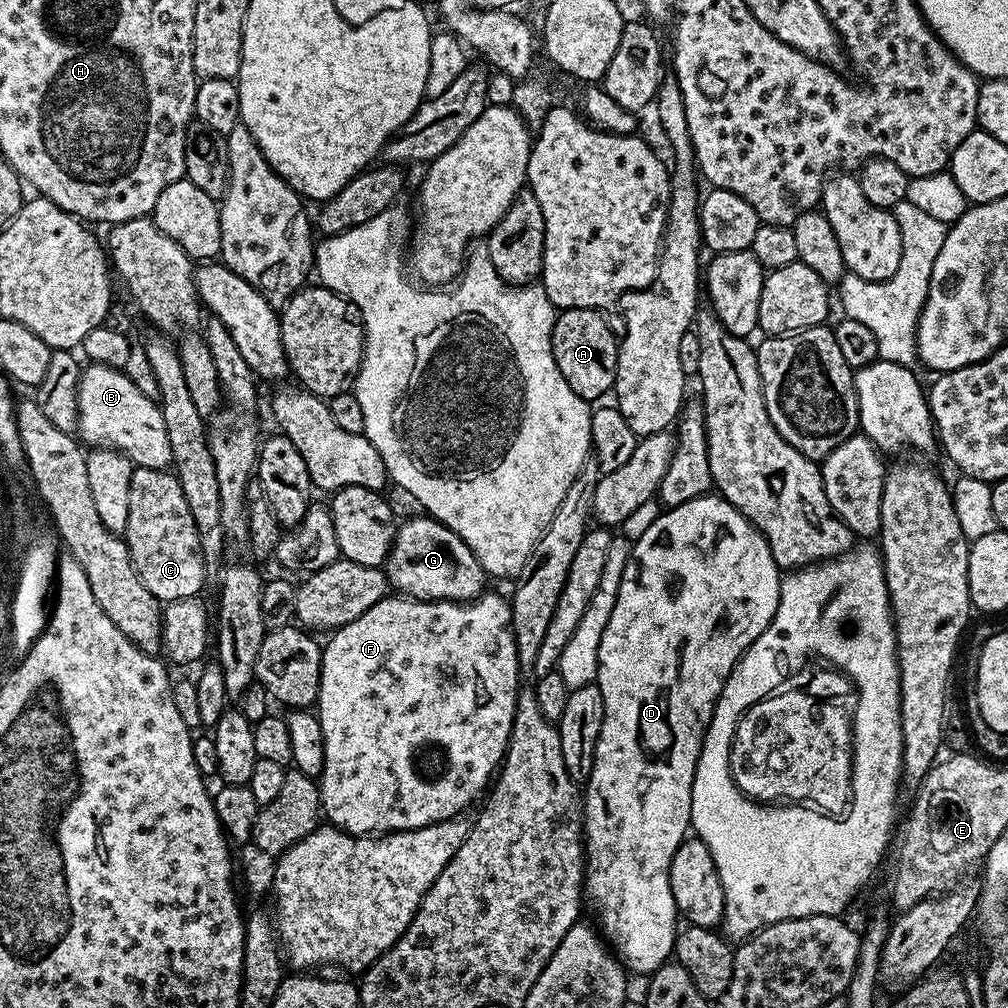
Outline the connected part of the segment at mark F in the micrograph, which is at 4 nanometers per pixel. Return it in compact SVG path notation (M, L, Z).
M399 594L391 595L377 604L369 603L366 614L335 629L329 635L332 637L329 638L328 645L325 643L322 648L324 657L320 663L320 693L314 705L320 717L324 739L324 768L318 777L320 806L323 819L331 827L343 828L354 836L408 832L412 828L441 824L443 820L459 817L463 813L460 811L470 807L472 800L479 801L482 793L489 787L494 773L501 767L508 750L508 735L512 733L512 719L516 713L516 694L522 684L512 633L512 610L505 597L503 600L500 596L485 594L471 602L453 602L409 600Z

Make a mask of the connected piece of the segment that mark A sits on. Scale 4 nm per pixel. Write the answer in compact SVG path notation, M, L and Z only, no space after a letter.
M566 308L557 315L552 331L552 353L558 370L562 370L562 378L566 378L574 394L589 402L596 402L607 392L609 395L616 383L620 345L617 333L616 336L612 333L604 316L603 311L595 308Z

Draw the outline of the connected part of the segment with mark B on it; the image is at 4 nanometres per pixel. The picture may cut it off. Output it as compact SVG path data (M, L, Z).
M101 364L85 367L80 377L77 410L78 436L85 445L111 446L141 468L167 469L172 464L170 438L166 434L164 413L160 411L159 403L142 394L121 369Z

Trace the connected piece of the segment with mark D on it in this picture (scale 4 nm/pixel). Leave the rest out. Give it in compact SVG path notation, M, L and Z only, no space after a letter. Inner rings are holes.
M705 494L698 498L694 498L690 502L682 502L682 506L678 506L677 508L661 511L657 520L650 523L650 528L646 530L646 534L643 534L642 537L638 538L631 545L631 552L628 561L625 564L625 570L622 571L621 582L618 586L617 601L612 604L609 621L606 622L606 630L602 630L602 642L598 646L598 662L600 663L600 668L596 671L594 682L600 687L600 693L604 699L604 721L602 722L602 730L598 734L594 766L590 770L590 778L582 788L582 807L584 809L584 859L586 861L584 887L582 892L586 897L587 903L589 900L589 902L596 907L597 914L600 915L600 924L598 923L598 928L602 933L603 939L607 941L611 951L615 953L620 963L624 965L629 973L645 972L645 974L651 974L657 972L661 966L669 963L670 957L673 955L676 947L676 937L678 935L678 927L676 928L678 913L676 911L676 903L674 902L674 894L670 894L670 862L674 858L674 850L678 850L678 846L686 839L690 832L690 825L692 823L692 787L694 786L694 774L696 773L696 767L698 766L698 758L700 757L700 751L704 745L704 735L708 732L708 727L712 721L712 715L716 709L718 698L722 694L722 690L726 686L730 674L736 669L736 663L743 658L746 649L759 638L762 634L762 630L766 630L766 626L770 626L770 622L778 610L781 579L781 569L777 568L774 558L770 554L770 546L766 542L766 538L738 511L738 509L734 506L730 506L730 502L726 502L723 496L719 494Z

